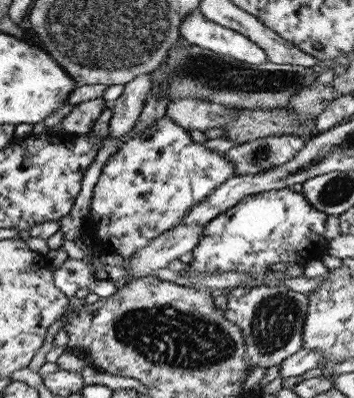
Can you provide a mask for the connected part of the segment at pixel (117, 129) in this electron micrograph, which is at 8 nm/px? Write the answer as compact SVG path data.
M149 74L139 75L125 84L124 91L112 105L107 138L118 140L128 136L139 119L152 84Z

